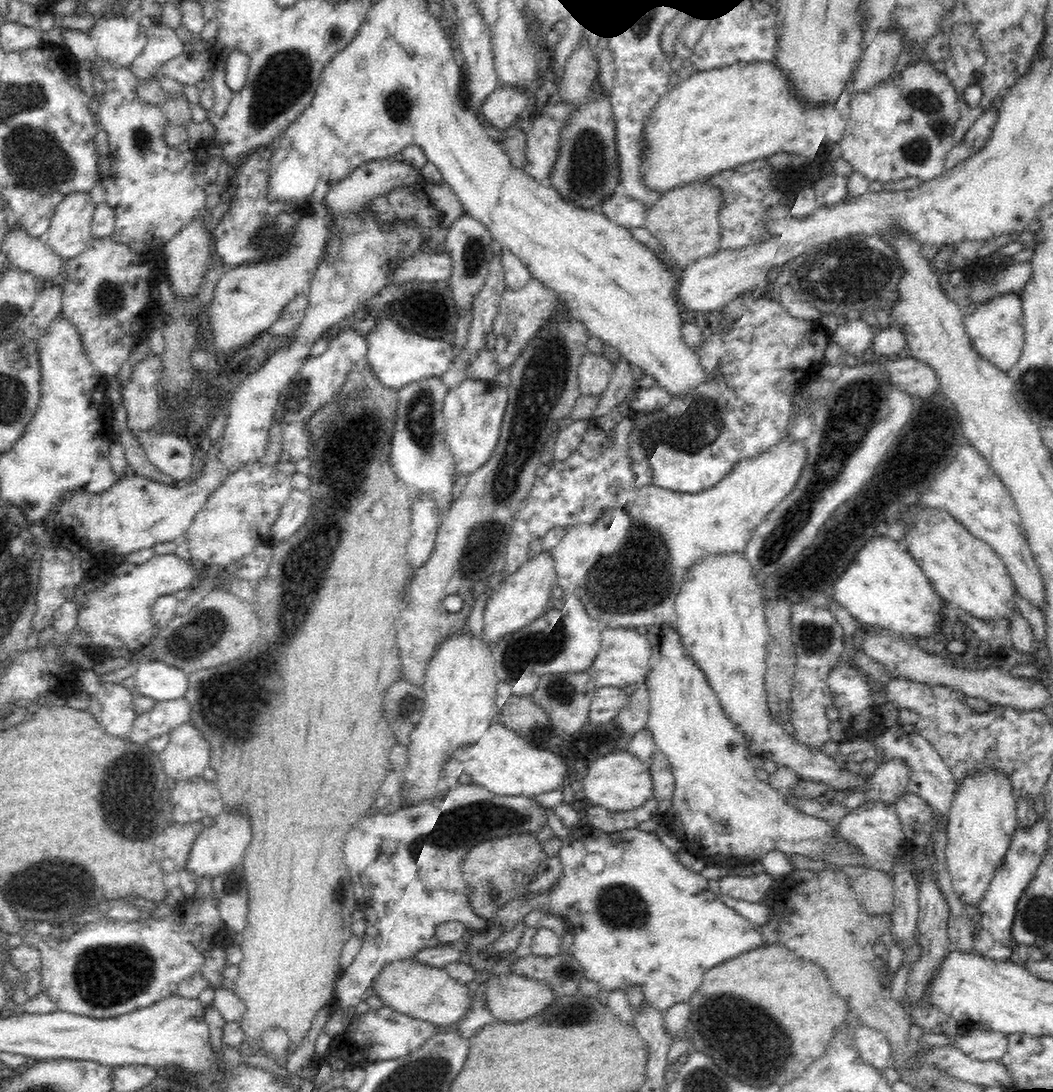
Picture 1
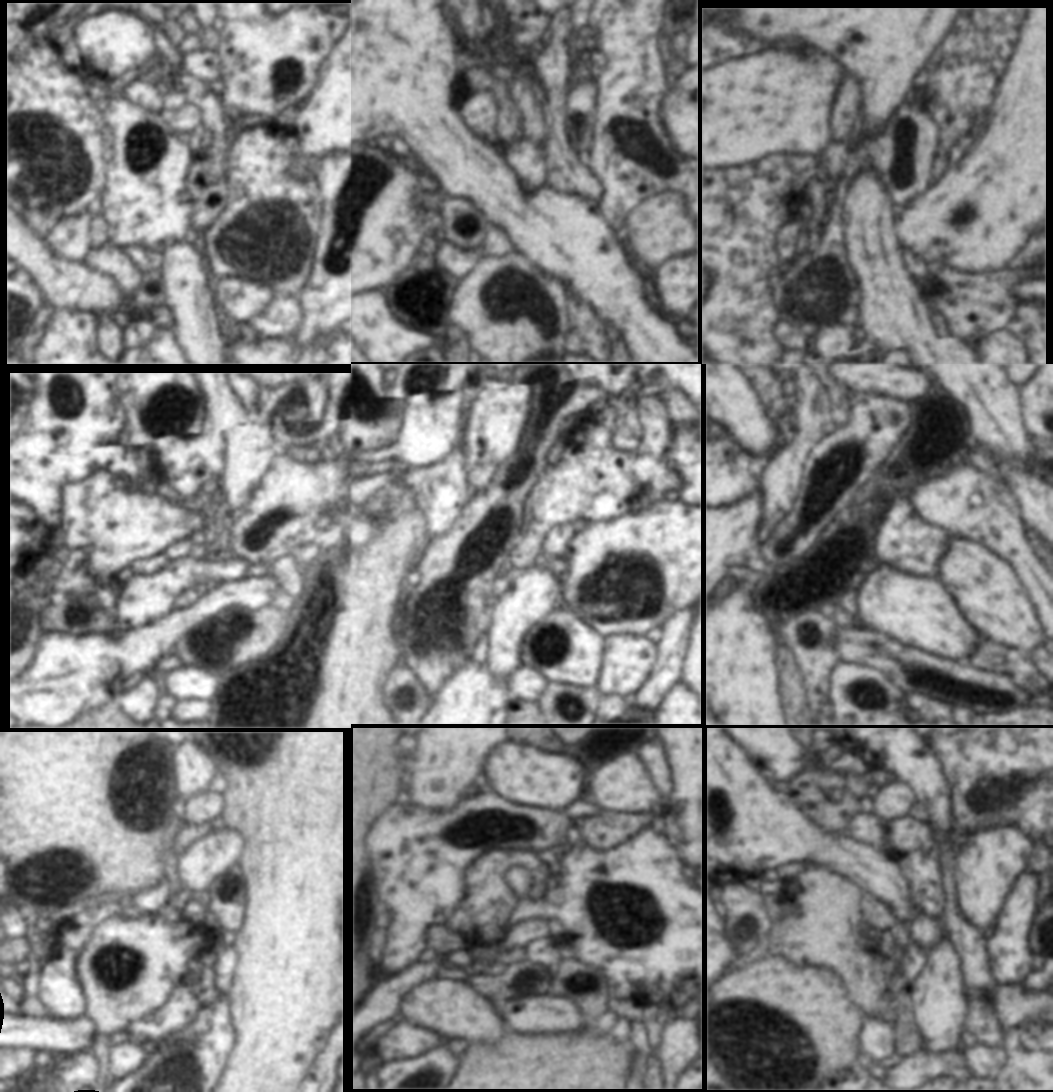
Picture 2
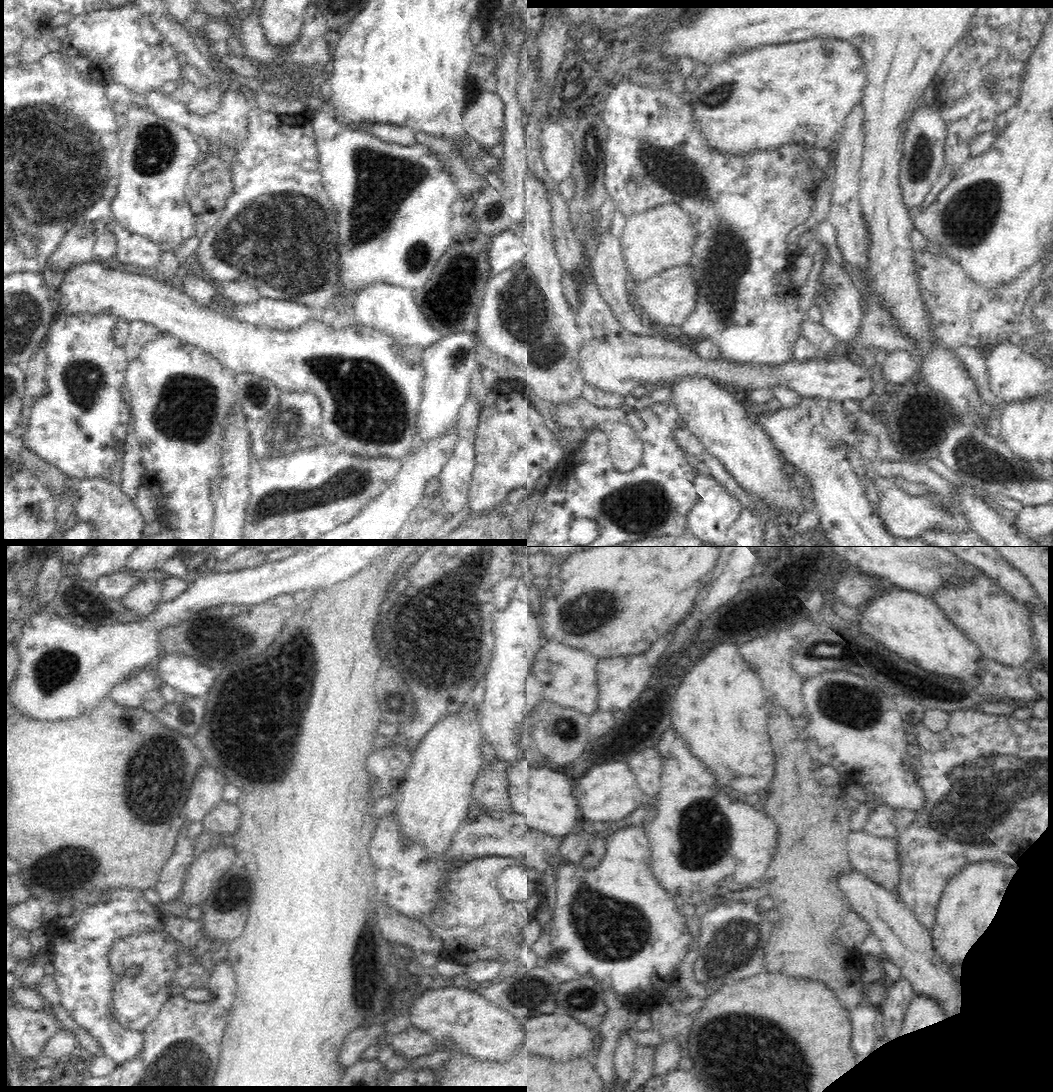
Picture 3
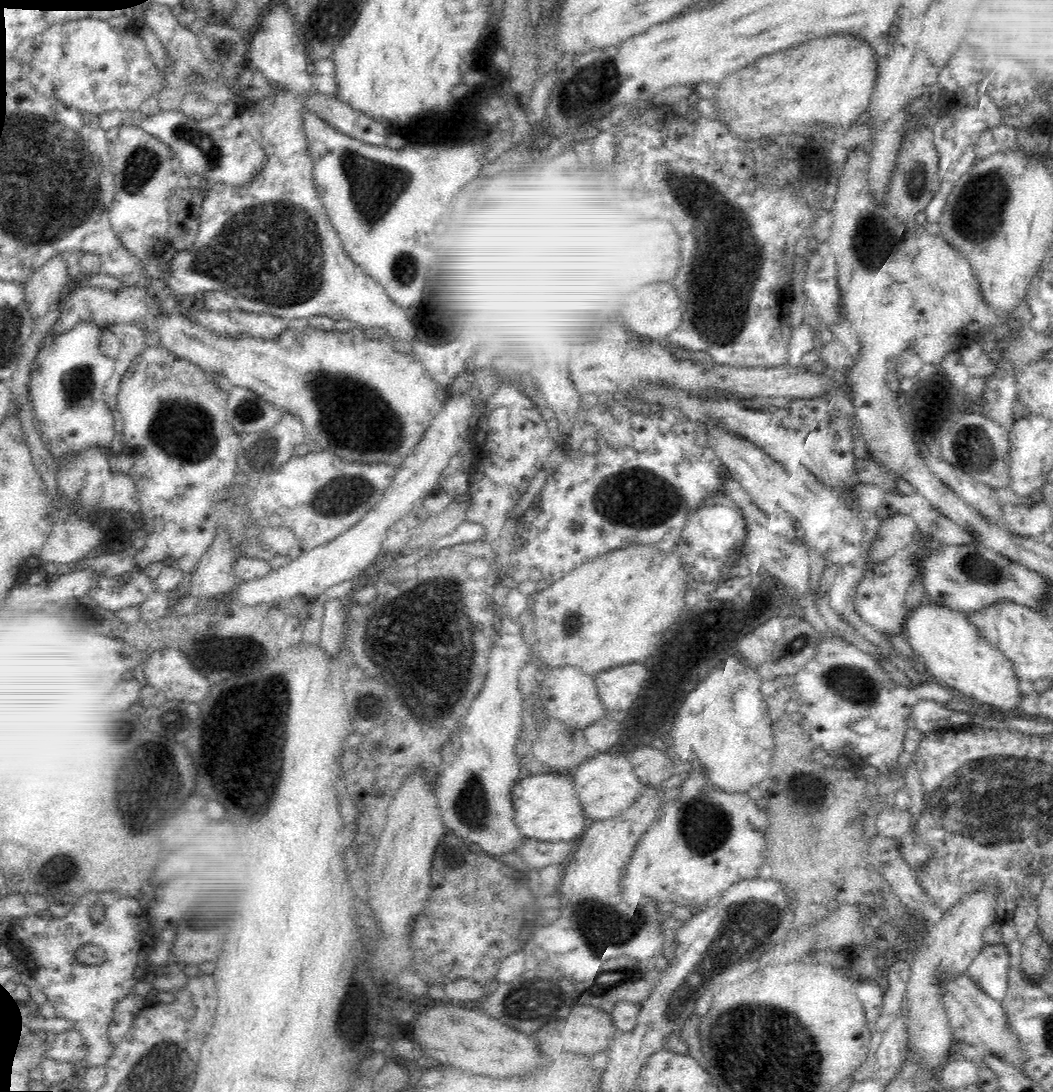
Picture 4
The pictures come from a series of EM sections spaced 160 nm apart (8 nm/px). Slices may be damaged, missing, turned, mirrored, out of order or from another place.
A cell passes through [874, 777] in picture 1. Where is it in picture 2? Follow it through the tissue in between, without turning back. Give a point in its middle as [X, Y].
[893, 802]

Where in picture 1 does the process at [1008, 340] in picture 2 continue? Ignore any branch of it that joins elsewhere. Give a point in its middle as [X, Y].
[996, 330]

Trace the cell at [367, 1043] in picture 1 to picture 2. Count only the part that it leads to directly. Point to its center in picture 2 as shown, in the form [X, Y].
[405, 1041]

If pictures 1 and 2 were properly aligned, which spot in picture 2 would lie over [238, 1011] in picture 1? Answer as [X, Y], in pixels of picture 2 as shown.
[244, 1004]

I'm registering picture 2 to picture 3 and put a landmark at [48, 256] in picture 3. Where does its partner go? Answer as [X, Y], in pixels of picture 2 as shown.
[37, 261]

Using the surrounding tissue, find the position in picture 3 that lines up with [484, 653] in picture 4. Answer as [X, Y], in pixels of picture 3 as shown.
[498, 645]

